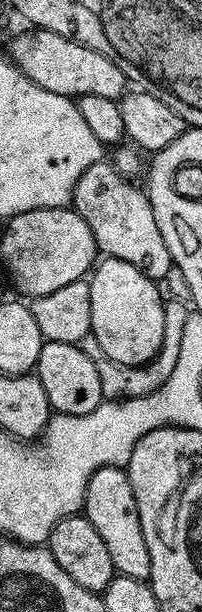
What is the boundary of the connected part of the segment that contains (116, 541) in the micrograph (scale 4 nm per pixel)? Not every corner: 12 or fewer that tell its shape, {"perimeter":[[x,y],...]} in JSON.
{"perimeter":[[123,468],[90,475],[82,513],[117,574],[148,581],[134,487]]}

